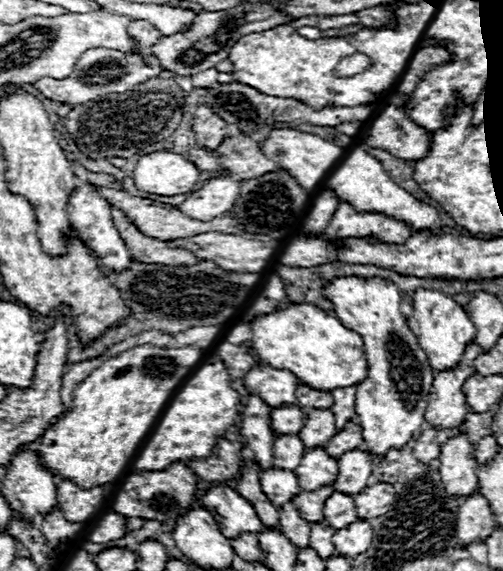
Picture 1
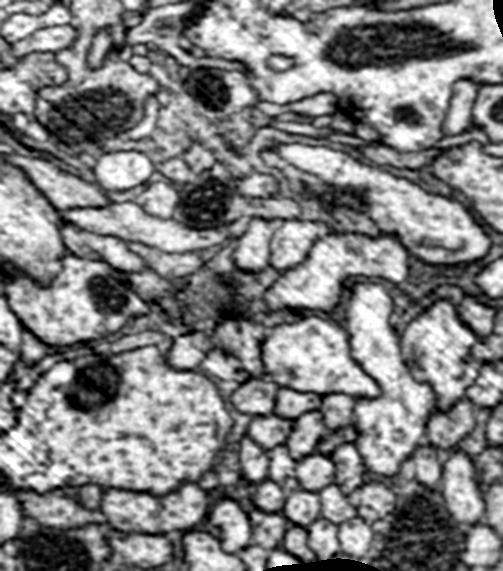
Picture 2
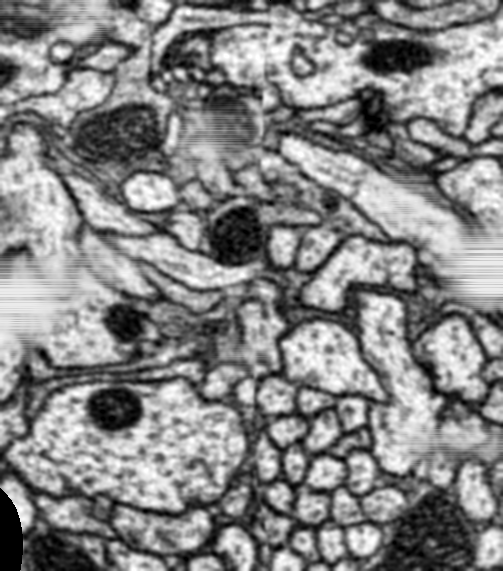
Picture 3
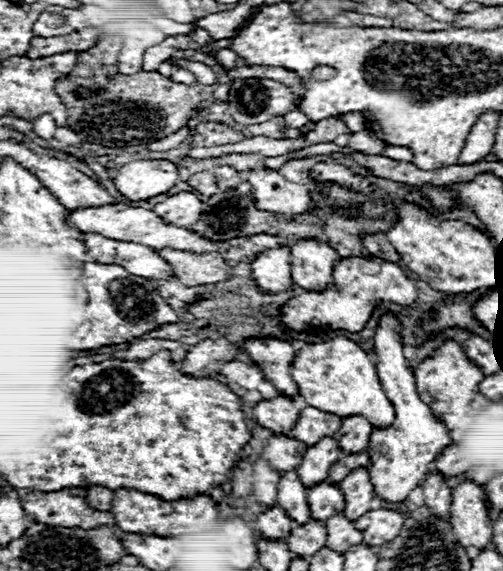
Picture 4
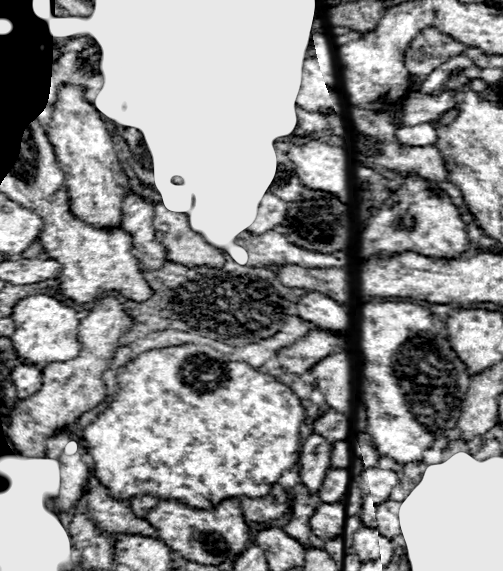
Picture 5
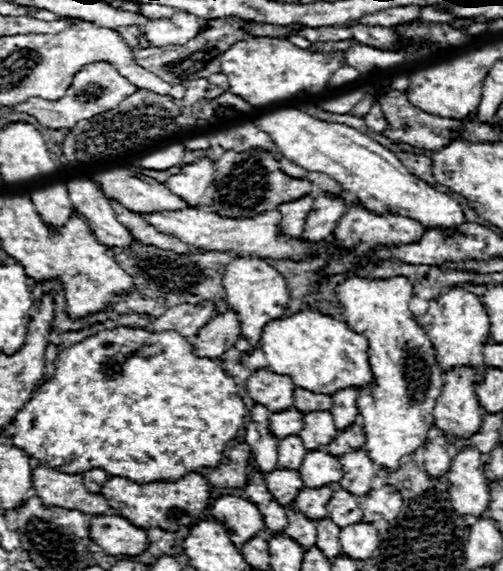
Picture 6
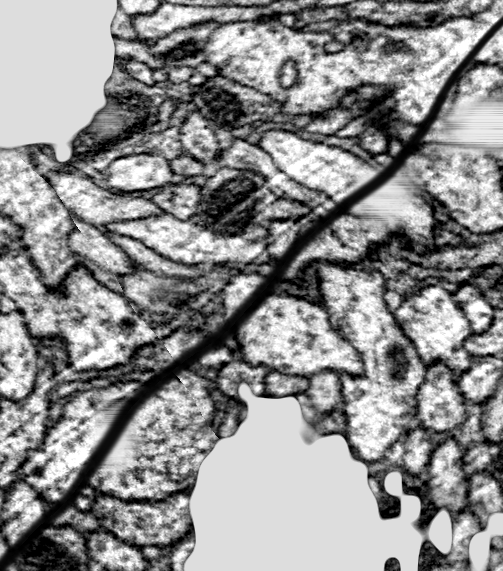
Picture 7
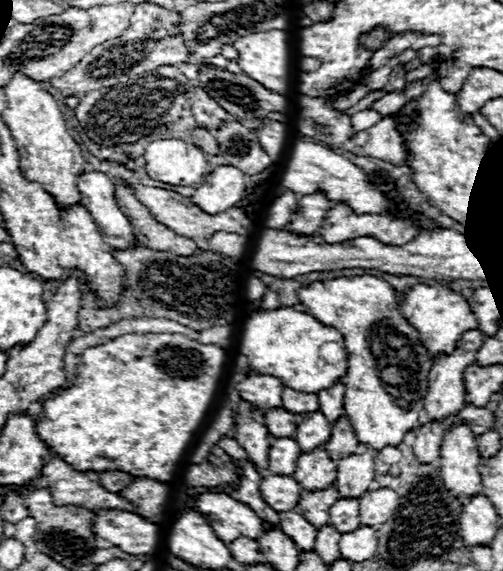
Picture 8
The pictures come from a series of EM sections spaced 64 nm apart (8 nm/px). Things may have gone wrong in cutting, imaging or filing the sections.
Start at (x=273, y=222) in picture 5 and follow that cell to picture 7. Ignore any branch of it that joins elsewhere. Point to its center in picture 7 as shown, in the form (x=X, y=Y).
(x=179, y=201)

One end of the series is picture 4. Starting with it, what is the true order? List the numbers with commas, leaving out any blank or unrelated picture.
4, 2, 3, 7, 6, 1, 8, 5

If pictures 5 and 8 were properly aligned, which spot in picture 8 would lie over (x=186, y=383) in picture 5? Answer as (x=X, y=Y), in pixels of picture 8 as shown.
(x=162, y=367)

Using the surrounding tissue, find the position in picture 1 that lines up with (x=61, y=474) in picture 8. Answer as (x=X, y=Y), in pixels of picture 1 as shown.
(x=71, y=490)

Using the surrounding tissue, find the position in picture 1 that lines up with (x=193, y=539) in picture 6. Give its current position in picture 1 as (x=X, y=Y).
(x=182, y=530)

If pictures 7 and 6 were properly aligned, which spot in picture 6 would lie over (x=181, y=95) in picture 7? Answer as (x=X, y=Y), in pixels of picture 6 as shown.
(x=197, y=110)

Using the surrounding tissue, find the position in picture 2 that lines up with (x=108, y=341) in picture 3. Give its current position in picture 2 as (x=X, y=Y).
(x=91, y=310)

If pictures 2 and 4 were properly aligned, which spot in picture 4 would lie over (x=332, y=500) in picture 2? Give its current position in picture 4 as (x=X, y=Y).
(x=339, y=525)

